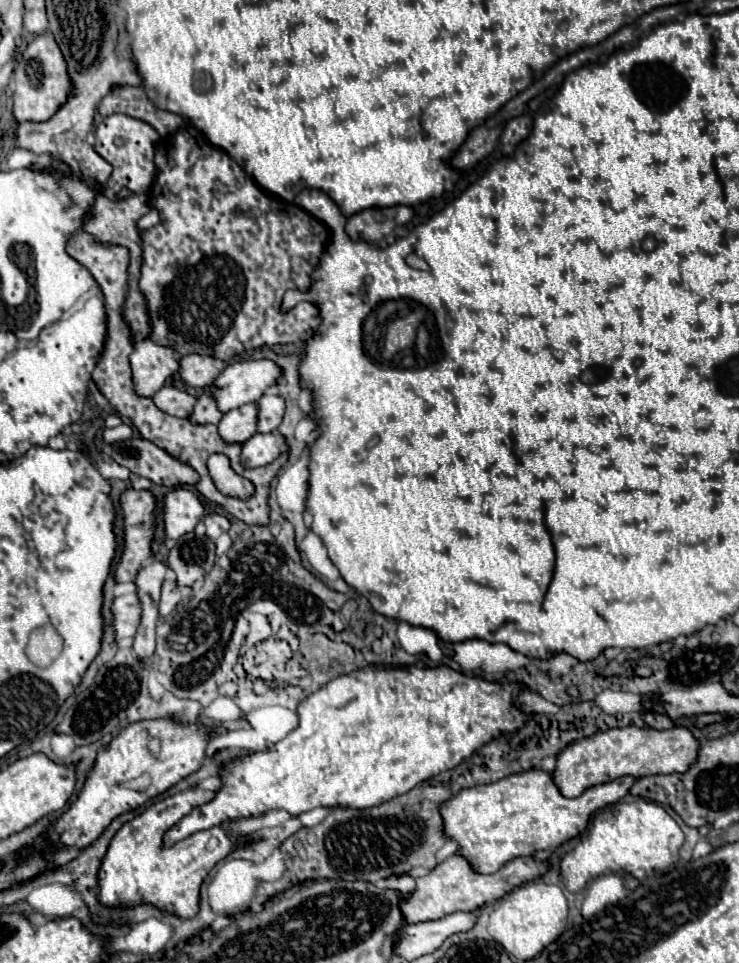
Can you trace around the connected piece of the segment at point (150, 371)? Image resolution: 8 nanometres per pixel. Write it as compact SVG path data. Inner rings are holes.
M150 338L136 342L136 348L130 356L132 378L136 392L140 396L154 396L164 386L164 380L170 374L176 374L180 364L172 346L156 344Z

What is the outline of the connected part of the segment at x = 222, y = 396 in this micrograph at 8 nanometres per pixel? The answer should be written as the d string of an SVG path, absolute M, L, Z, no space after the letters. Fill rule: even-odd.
M244 360L226 366L216 382L208 388L214 394L220 412L258 402L260 396L278 382L282 370L272 360Z

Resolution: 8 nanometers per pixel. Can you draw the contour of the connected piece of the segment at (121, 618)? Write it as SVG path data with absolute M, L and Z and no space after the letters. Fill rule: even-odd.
M136 594L118 596L118 598L114 598L112 612L114 612L116 640L122 640L126 636L134 636L138 630L138 624L140 624L140 616L142 616L140 598Z

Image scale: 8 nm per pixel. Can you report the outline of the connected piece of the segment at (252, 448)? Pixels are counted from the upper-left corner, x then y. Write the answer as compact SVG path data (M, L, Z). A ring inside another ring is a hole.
M278 432L254 434L242 448L242 462L248 468L266 466L286 450L288 450L288 444L282 434Z

